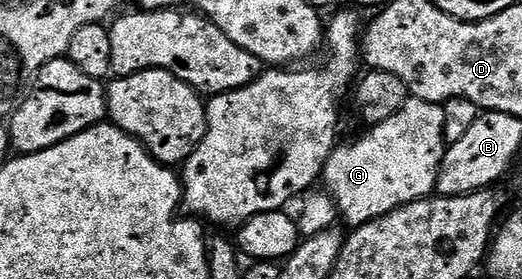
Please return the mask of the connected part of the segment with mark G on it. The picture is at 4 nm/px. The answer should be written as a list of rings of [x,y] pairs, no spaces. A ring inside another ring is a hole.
[[[413,98],[407,99],[400,111],[384,122],[373,125],[367,136],[354,140],[351,144],[339,143],[334,153],[328,158],[326,169],[320,180],[325,191],[338,207],[339,217],[347,220],[350,226],[367,224],[402,204],[411,204],[417,200],[427,199],[438,187],[438,168],[442,164],[442,155],[448,147],[444,136],[443,105],[424,102]]]

